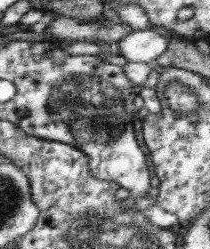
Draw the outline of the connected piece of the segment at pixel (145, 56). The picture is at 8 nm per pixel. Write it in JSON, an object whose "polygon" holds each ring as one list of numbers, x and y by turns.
{"polygon":[[133,30,133,33,125,35,121,41,118,41,119,54,127,62,149,63,166,51,169,42,165,37,152,30]]}

